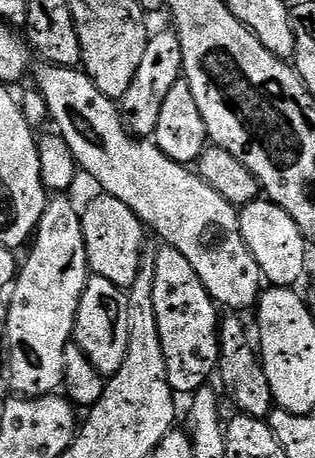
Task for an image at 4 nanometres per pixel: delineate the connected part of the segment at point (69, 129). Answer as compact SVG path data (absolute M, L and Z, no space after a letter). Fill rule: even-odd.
M42 66L38 72L36 88L47 103L49 119L58 127L55 128L57 135L68 142L68 150L72 150L79 169L85 175L87 172L102 187L99 189L105 195L120 198L120 202L124 202L128 210L136 213L153 235L155 232L162 239L163 245L180 250L180 254L184 254L184 258L192 262L192 270L196 270L200 282L204 282L215 304L226 310L253 309L264 291L264 281L260 266L256 258L252 258L242 237L238 221L239 209L220 198L220 194L216 194L216 190L212 190L212 186L208 186L208 182L204 182L197 171L168 158L168 154L164 154L149 139L131 136L122 125L119 105L100 94L100 90L90 81L85 71L78 68Z

